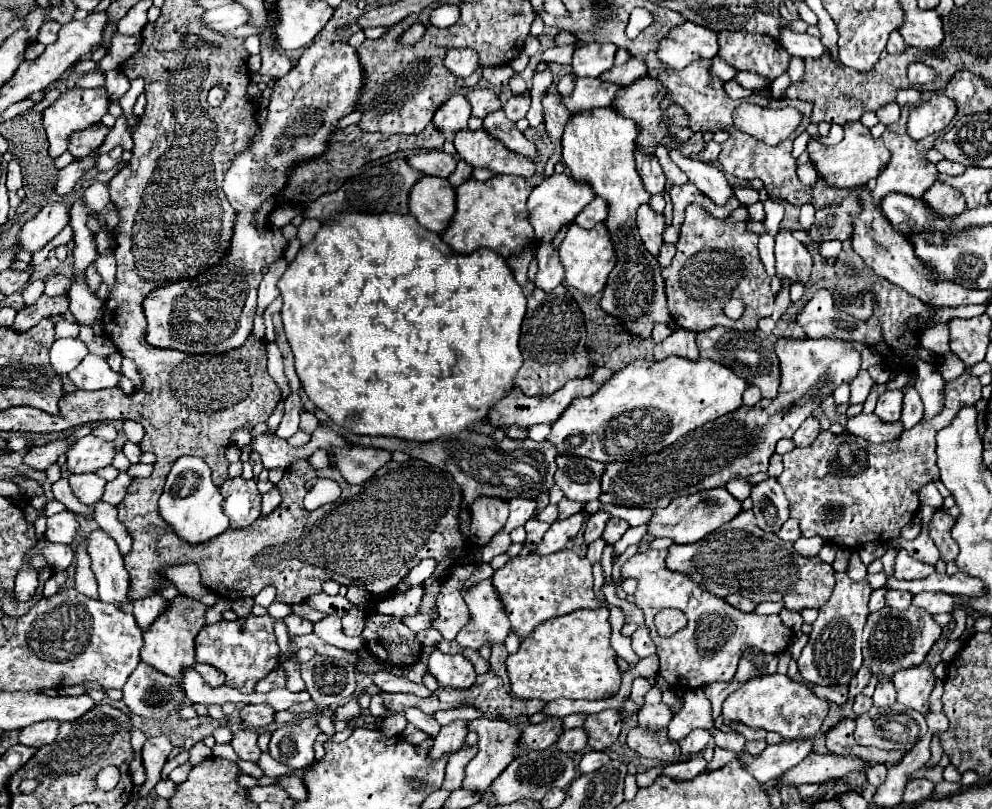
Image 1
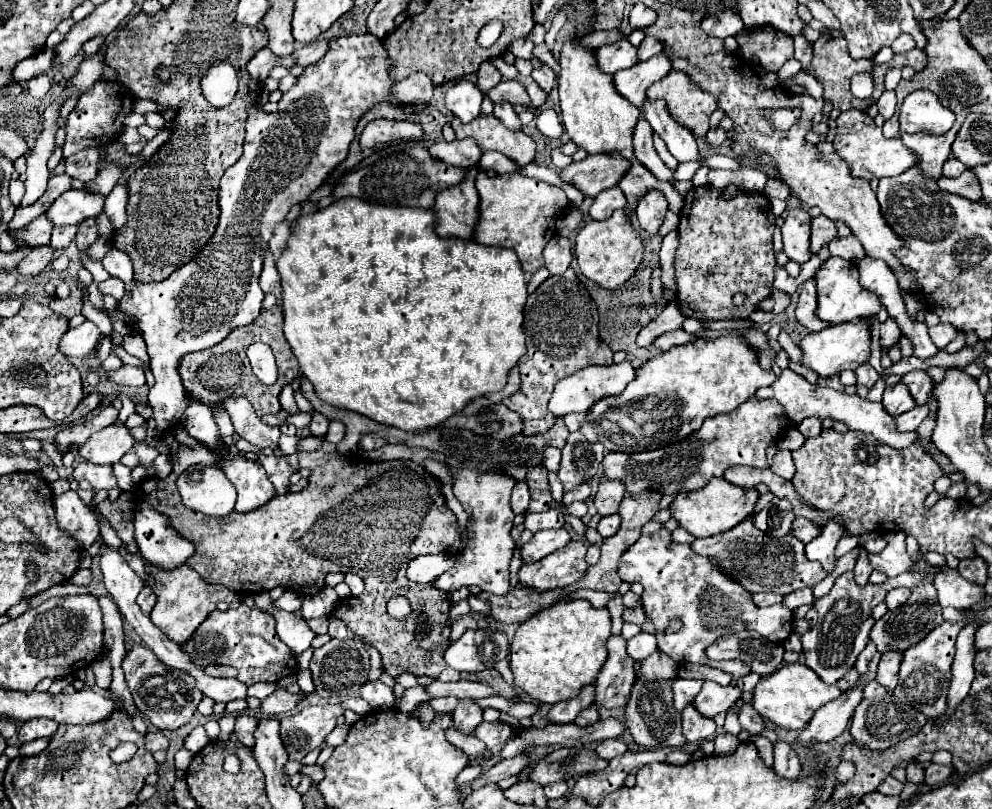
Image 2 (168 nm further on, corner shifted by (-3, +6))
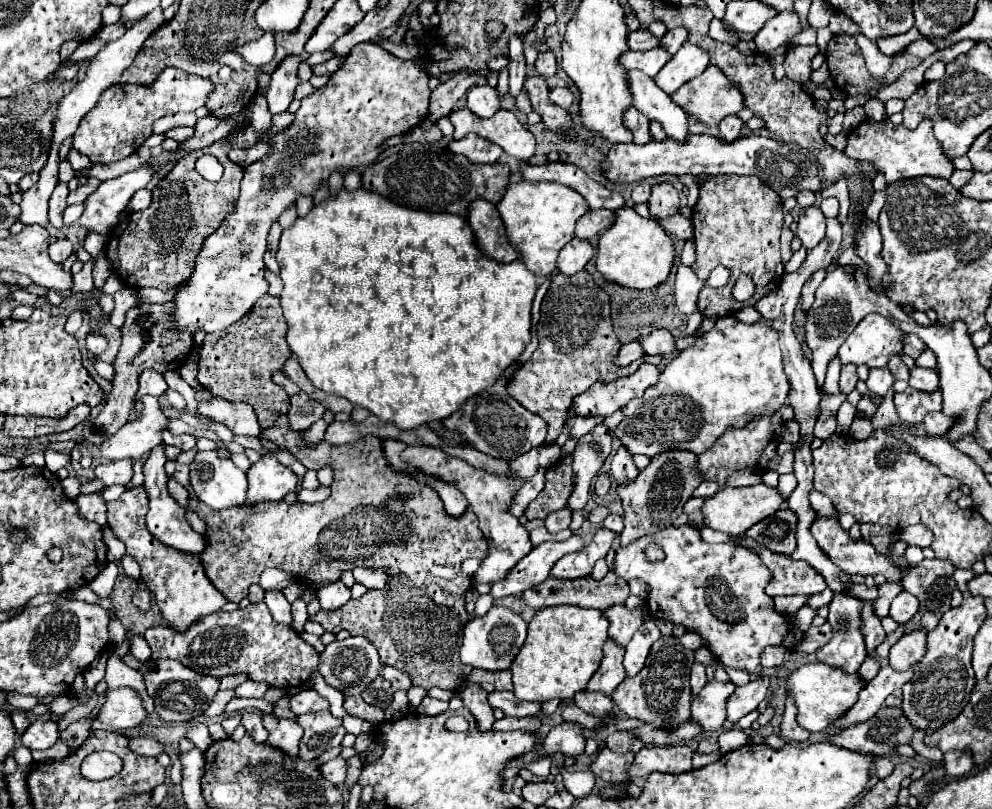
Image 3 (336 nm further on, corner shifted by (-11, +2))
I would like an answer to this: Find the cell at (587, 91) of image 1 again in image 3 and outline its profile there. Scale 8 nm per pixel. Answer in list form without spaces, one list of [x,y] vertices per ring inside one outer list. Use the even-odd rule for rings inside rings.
[[[683,43],[681,49],[667,61],[667,65],[653,77],[653,81],[667,93],[673,91],[671,83],[687,83],[703,73],[709,65],[709,55],[693,43]]]

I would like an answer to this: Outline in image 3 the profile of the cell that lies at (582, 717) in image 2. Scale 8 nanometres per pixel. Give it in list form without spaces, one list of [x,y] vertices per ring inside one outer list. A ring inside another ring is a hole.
[[[579,691],[575,697],[577,707],[581,707],[585,713],[593,715],[593,717],[605,717],[607,713],[613,711],[613,701],[611,697],[605,697],[601,693],[587,693],[587,691]]]

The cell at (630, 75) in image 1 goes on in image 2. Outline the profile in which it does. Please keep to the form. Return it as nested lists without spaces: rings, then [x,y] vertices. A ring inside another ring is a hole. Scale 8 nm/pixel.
[[[645,37],[643,43],[641,43],[641,47],[639,47],[639,59],[641,59],[641,61],[643,61],[643,59],[651,59],[653,55],[657,55],[657,53],[661,53],[661,51],[663,51],[663,45],[661,45],[659,39],[655,39],[655,37]]]

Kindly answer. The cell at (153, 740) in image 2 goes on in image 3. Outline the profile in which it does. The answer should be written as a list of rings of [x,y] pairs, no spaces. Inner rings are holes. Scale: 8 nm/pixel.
[[[135,737],[131,741],[131,749],[139,755],[161,755],[163,753],[163,743],[155,739],[145,739],[145,737]]]

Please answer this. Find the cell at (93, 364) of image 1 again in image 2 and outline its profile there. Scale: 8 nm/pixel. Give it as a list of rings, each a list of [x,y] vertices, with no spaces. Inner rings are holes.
[[[123,365],[117,371],[109,373],[109,379],[115,385],[125,385],[125,387],[143,387],[145,385],[145,371],[139,367],[131,367],[131,365]]]

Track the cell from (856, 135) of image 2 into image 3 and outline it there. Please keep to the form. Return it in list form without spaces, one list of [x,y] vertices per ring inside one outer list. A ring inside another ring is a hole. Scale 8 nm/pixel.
[[[865,119],[857,129],[849,133],[845,153],[851,159],[871,163],[879,173],[885,175],[887,183],[909,179],[909,177],[921,177],[921,175],[949,179],[951,173],[955,171],[953,163],[943,155],[941,145],[933,137],[929,119],[923,119],[917,129],[905,129],[901,125],[893,125],[889,119],[885,121]]]

